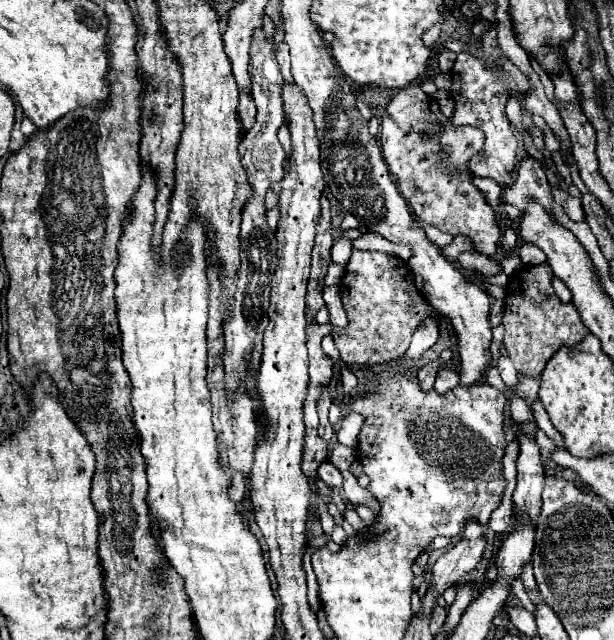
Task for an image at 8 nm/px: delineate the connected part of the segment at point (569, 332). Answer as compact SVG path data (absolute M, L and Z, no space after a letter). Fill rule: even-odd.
M544 262L537 266L523 267L512 277L512 282L507 287L506 306L502 318L502 324L506 328L504 348L508 350L508 356L512 358L516 370L526 376L540 376L544 364L548 364L556 348L572 348L572 344L578 344L588 334L588 328L582 324L574 304L564 304L555 296L552 288L553 278L548 262ZM527 276L530 276L528 284Z

